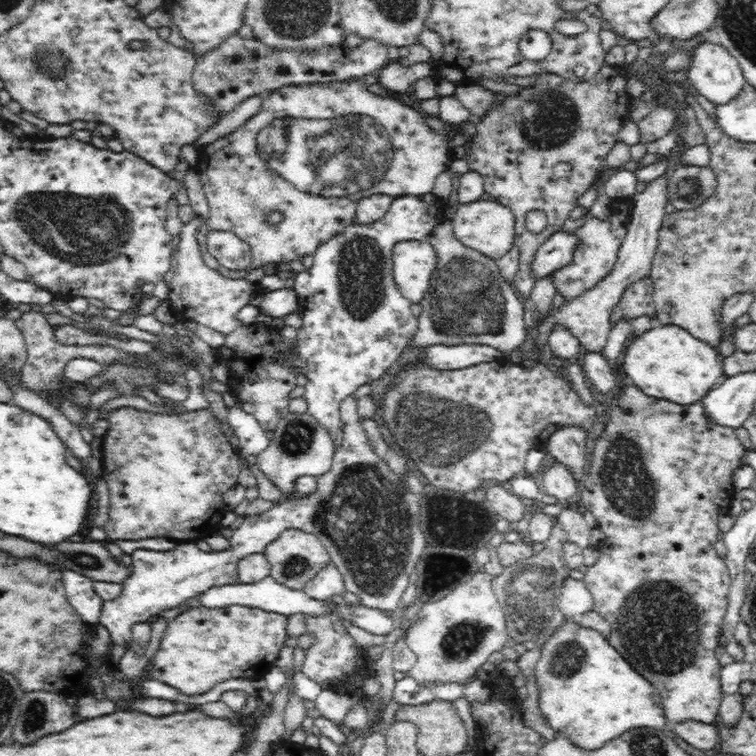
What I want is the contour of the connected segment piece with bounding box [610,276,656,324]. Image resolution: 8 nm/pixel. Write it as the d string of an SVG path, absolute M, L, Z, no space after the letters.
M648 276L644 280L636 281L636 284L630 284L623 292L619 303L616 304L611 314L611 324L616 320L623 318L633 319L638 316L650 316L654 321L656 319L656 305L653 299L654 285Z

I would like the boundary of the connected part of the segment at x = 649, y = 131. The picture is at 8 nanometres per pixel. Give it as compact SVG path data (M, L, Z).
M660 105L652 109L646 118L637 122L640 143L650 144L650 142L668 136L672 126L674 126L674 122L676 122L676 118L676 112L672 107Z

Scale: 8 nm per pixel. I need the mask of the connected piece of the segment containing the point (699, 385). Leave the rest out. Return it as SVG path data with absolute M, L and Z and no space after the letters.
M654 324L641 335L632 336L620 364L630 384L640 391L681 405L700 402L723 379L719 351L676 325Z

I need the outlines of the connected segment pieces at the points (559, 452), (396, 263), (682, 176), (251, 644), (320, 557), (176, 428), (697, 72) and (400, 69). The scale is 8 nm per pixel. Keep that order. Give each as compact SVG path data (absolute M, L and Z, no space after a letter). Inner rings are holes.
M564 427L550 435L545 449L562 463L579 483L586 468L586 431L580 427Z
M398 241L393 246L393 278L401 293L413 303L419 303L428 288L437 265L437 252L426 241Z
M683 165L674 170L667 186L667 197L677 210L700 206L717 189L717 176L709 166Z
M232 604L224 606L224 608L208 608L202 607L202 605L199 607L190 607L184 611L183 614L176 616L172 622L168 622L168 627L164 628L164 632L160 632L160 644L156 644L156 652L152 652L152 659L148 660L148 664L145 666L145 671L147 672L147 676L154 676L156 680L164 682L164 688L166 688L166 684L170 684L170 686L178 688L182 694L188 694L188 696L192 696L192 694L204 694L204 692L212 690L216 684L220 684L225 680L233 678L252 680L264 679L264 675L275 664L275 660L278 658L280 649L288 639L287 623L288 617L285 615L280 615L275 612L266 612L261 608L252 608L241 604Z
M295 529L281 532L277 540L268 544L263 554L271 565L271 577L276 582L297 591L302 591L305 584L315 577L320 569L331 564L328 550L316 535Z
M125 406L114 409L107 420L110 422L110 430L106 431L106 436L102 436L104 439L104 442L102 442L102 462L104 462L102 472L110 490L110 520L103 528L108 536L108 541L137 541L142 540L142 538L162 536L162 538L172 539L178 543L195 542L214 533L215 528L220 527L220 522L225 514L229 512L227 504L223 500L223 494L238 484L238 474L242 470L239 452L234 450L232 444L224 435L222 424L216 419L216 416L208 409L185 411L185 413L178 412L177 414L156 414Z
M708 42L696 46L692 52L692 64L689 66L687 77L684 81L687 86L696 90L712 104L716 106L728 104L729 100L736 98L742 92L742 89L746 87L747 82L737 58L721 45Z
M394 61L376 73L378 84L393 93L404 93L412 82L434 73L435 63L420 63L413 66L401 66Z

